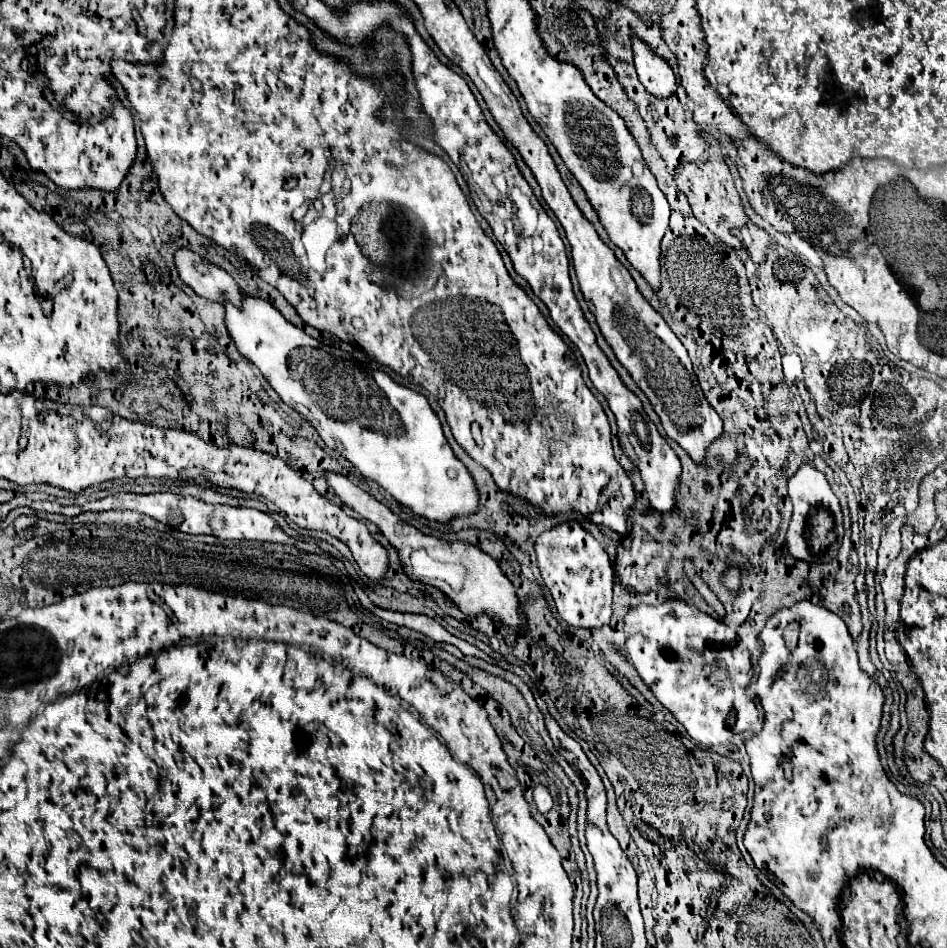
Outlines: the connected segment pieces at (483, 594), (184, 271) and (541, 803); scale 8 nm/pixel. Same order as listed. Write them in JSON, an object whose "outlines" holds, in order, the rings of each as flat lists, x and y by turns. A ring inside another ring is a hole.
{"outlines":[[[326,471,324,475,328,481,328,487,342,499,342,503,352,507,364,519,372,521,382,531,382,535,400,551,404,571,410,579,422,581,426,585,440,589,468,615,488,613,496,621,502,621,504,625,524,627,524,615,520,611,520,603,514,593,514,587,506,579,506,575,500,571,498,563,492,557,488,557,488,553,484,553,482,549,478,549,476,545,466,543,466,541,450,543,450,541,444,541,444,539,438,539,432,535,424,535,410,523,398,519,388,507,384,507,372,495,368,495,360,487,352,485,344,475,332,473,332,471]],[[178,249,174,253,174,263,180,273,180,279,190,285,198,295,218,303,228,299,240,305,242,293,232,275,228,275,224,269,212,265,210,261,188,249]],[[534,785,534,803,540,813,546,813,552,807,552,795,546,785]]]}

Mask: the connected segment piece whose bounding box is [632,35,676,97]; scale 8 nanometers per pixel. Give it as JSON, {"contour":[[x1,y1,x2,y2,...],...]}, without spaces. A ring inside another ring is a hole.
{"contour":[[632,35,632,49,640,83,656,97,672,95,676,91,676,77,670,63,638,35]]}

